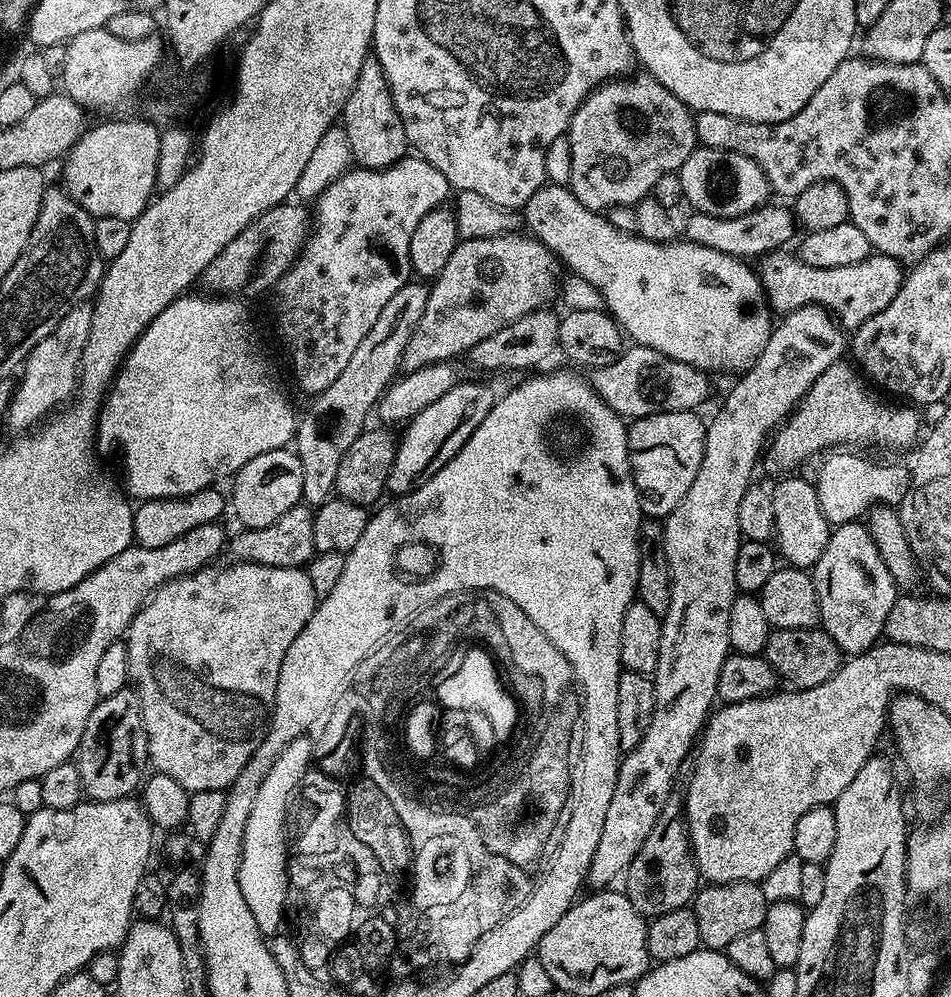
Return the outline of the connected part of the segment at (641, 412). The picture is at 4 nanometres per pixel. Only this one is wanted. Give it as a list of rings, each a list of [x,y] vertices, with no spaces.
[[[631,345],[610,366],[593,369],[592,389],[622,418],[641,420],[650,414],[690,412],[708,396],[709,375],[649,347]]]

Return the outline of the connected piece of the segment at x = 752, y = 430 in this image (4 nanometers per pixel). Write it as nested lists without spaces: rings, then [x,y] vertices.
[[[808,304],[787,313],[784,320],[773,327],[766,342],[766,348],[758,355],[758,362],[739,377],[740,380],[728,392],[724,405],[716,412],[716,417],[707,421],[704,430],[704,453],[702,466],[690,485],[690,490],[674,506],[669,516],[662,520],[662,539],[666,562],[670,566],[672,579],[672,601],[670,610],[662,617],[662,646],[658,654],[658,666],[654,673],[654,714],[638,742],[638,746],[627,749],[621,759],[618,770],[618,782],[614,786],[614,798],[610,798],[610,807],[606,809],[606,823],[602,826],[602,838],[598,838],[598,850],[590,862],[586,880],[596,890],[604,890],[621,879],[627,873],[630,862],[642,850],[646,834],[658,822],[666,798],[677,787],[676,775],[680,772],[680,763],[689,759],[702,729],[717,703],[718,674],[722,674],[722,662],[730,655],[728,631],[730,630],[730,606],[737,598],[734,582],[734,562],[742,537],[738,530],[738,505],[742,494],[746,494],[749,484],[753,483],[752,471],[758,468],[762,449],[770,433],[788,419],[800,400],[810,391],[818,378],[830,366],[842,360],[846,352],[846,332],[837,324],[832,313],[817,304]]]

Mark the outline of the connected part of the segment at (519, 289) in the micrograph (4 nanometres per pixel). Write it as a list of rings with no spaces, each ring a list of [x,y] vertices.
[[[507,234],[463,240],[450,262],[431,281],[426,310],[406,342],[405,373],[463,357],[478,342],[498,334],[510,322],[549,307],[561,291],[562,265],[551,250],[531,234]]]

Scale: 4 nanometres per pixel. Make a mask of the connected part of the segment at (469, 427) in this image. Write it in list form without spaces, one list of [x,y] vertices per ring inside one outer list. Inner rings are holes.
[[[458,382],[442,398],[438,398],[438,402],[426,406],[426,410],[407,421],[403,429],[405,432],[401,431],[398,436],[394,466],[390,466],[386,485],[387,491],[392,492],[393,497],[405,496],[434,478],[434,474],[438,474],[438,470],[442,470],[442,466],[446,466],[446,462],[450,462],[450,458],[454,458],[454,454],[458,454],[458,450],[466,446],[470,434],[474,434],[474,430],[482,426],[482,420],[486,418],[486,414],[490,414],[497,399],[497,393],[492,393],[484,384]]]

